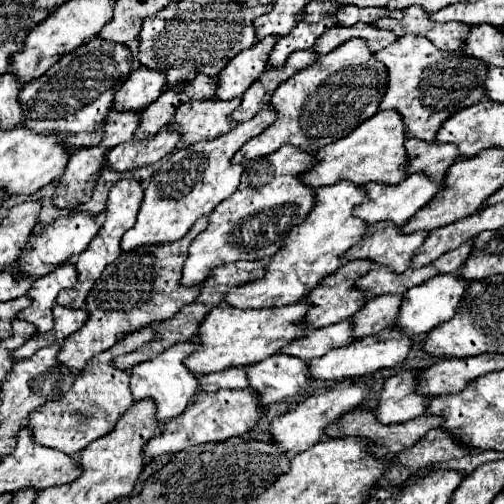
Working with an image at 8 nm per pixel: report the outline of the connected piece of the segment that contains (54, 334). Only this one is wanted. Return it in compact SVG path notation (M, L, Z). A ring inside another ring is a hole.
M55 305L53 317L55 317L55 325L53 325L49 337L55 339L55 341L63 341L65 337L69 337L71 333L81 329L81 325L87 321L87 311L83 311L83 309L67 309L67 307Z

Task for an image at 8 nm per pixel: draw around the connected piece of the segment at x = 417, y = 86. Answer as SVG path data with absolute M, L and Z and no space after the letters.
M405 35L377 51L375 59L383 61L389 75L387 93L383 95L379 109L393 109L401 113L407 139L433 141L445 119L485 99L483 81L487 75L487 63L461 53L435 49L435 45L431 45L425 37Z

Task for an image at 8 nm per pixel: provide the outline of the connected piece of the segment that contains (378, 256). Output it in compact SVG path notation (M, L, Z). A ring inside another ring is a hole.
M375 223L367 227L363 241L347 251L347 261L369 259L377 265L389 267L393 273L403 273L409 269L411 255L425 241L427 235L429 233L425 231L401 235L399 229L389 223Z

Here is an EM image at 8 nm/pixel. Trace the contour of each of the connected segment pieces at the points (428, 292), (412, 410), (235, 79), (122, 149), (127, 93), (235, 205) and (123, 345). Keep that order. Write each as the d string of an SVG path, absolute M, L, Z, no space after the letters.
M439 275L423 285L417 285L415 289L409 289L403 295L403 305L399 307L399 317L395 319L395 329L399 329L403 335L413 337L419 333L429 333L439 323L449 321L455 315L455 309L463 297L463 291L467 287L467 281L455 277L455 275Z
M399 371L389 377L379 395L379 403L375 407L375 417L383 421L383 425L405 423L425 413L427 397L415 393L415 375L417 371Z
M265 37L251 49L239 53L227 63L227 69L217 77L217 91L215 99L235 99L245 93L247 87L267 69L269 53L275 45L277 37Z
M167 127L161 129L155 137L143 141L127 141L107 151L107 167L117 173L127 173L151 163L157 163L165 155L177 149L181 137Z
M147 67L135 69L129 79L115 93L115 111L143 111L147 109L165 89L165 75Z
M283 145L267 157L247 161L237 191L215 207L209 215L207 229L191 241L189 255L183 265L181 285L199 285L215 267L225 263L241 259L261 261L273 257L281 249L289 231L303 223L315 205L313 191L299 181L301 173L313 167L313 161L313 155L291 145Z
M145 327L125 335L111 349L91 357L91 361L87 361L87 365L81 369L81 373L77 375L75 383L67 393L63 393L59 399L49 401L47 405L31 413L25 427L31 429L33 441L43 447L59 449L67 455L77 455L91 441L107 435L119 421L119 415L123 415L133 405L133 395L129 391L129 375L125 371L117 371L111 361L117 355L123 355L147 345L153 337L155 337L155 331L151 327Z

